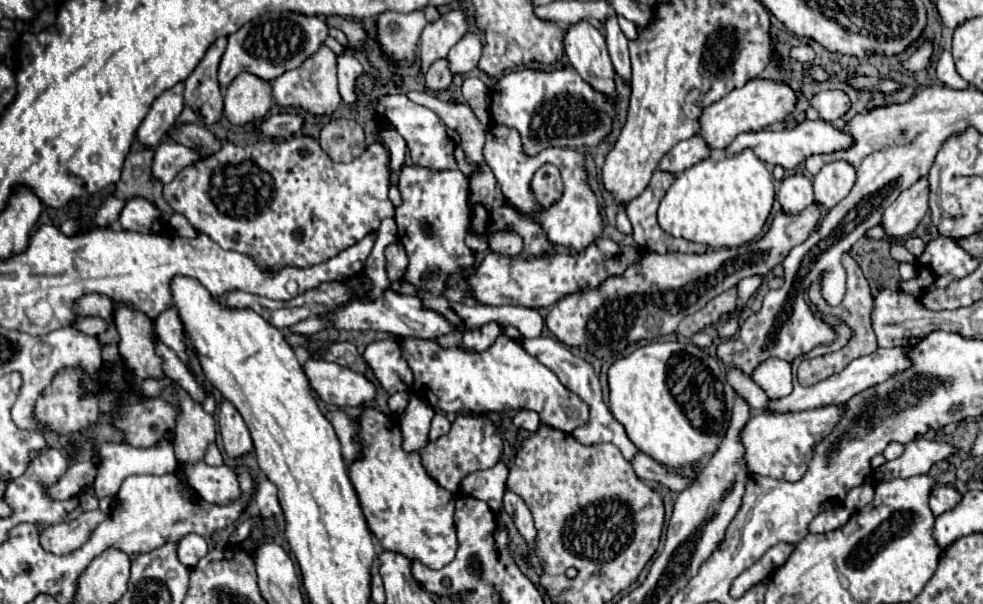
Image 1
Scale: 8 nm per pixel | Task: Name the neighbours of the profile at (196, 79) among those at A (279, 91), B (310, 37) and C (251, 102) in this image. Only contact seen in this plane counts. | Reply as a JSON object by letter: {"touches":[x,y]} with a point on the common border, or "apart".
{"A":"apart","B":{"touches":[219,64]},"C":{"touches":[223,100]}}

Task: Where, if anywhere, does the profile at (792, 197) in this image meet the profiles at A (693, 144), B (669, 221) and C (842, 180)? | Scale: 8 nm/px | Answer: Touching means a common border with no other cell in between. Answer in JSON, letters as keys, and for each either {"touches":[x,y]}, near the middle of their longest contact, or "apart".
{"A":"apart","B":{"touches":[774,195]},"C":{"touches":[813,189]}}

